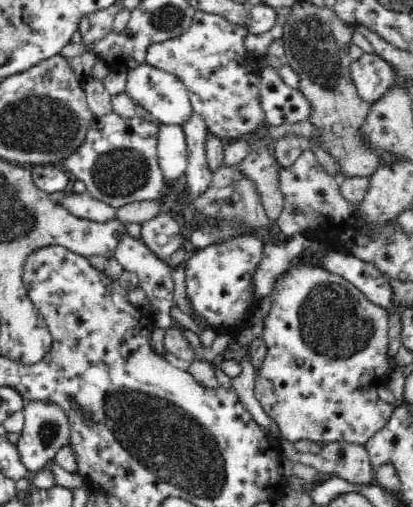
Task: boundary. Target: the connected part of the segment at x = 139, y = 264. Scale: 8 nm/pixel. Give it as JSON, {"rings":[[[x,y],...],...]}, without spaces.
{"rings":[[[128,233],[120,236],[114,250],[114,257],[120,263],[124,271],[130,271],[138,275],[139,287],[147,294],[151,302],[147,312],[153,317],[154,327],[170,328],[175,322],[171,315],[171,308],[174,303],[174,282],[171,278],[171,268],[162,259],[156,257],[152,251],[137,237]]]}

